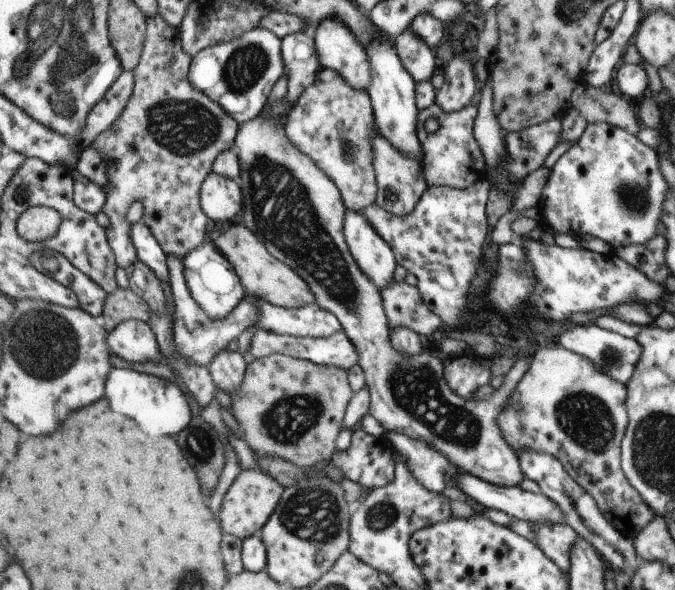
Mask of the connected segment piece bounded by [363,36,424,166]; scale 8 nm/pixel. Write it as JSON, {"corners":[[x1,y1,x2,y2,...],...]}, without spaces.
{"corners":[[386,36,374,38,368,46,363,46,370,62,370,74,372,82,367,93,369,94,371,106,373,108,374,121,377,131,402,154,414,158,424,166,424,150,419,135,420,110,415,101,414,78,406,72,400,57,396,54,396,49]]}

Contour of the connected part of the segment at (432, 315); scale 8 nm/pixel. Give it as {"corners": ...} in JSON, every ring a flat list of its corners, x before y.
{"corners":[[394,282,381,290,381,298,388,317,389,334,394,328,408,328,420,336,430,336,443,328,444,322,436,312,428,310,416,285]]}

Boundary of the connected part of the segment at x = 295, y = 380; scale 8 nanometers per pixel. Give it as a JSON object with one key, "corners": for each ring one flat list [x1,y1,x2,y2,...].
{"corners":[[278,353,247,364,243,384,232,395,231,413,240,425,241,438,256,455,276,456,307,470,317,463,330,461,334,456,342,420,353,394,345,370]]}

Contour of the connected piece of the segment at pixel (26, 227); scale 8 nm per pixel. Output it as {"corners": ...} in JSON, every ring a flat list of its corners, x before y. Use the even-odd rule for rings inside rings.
{"corners":[[48,206,31,207,18,220,18,233,25,241,35,243,50,240,58,234,62,216]]}

